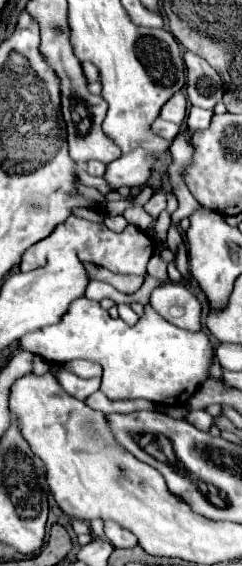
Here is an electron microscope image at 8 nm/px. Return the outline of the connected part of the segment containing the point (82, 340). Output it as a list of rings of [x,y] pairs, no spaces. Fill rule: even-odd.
[[[86,297],[74,299],[66,311],[66,315],[60,317],[58,323],[42,327],[38,331],[32,331],[20,339],[24,350],[40,355],[48,363],[68,363],[70,359],[92,359],[98,361],[104,369],[102,375],[102,393],[116,401],[116,399],[148,399],[152,403],[160,405],[186,405],[190,395],[210,377],[210,365],[212,365],[212,341],[204,331],[186,331],[182,327],[176,327],[174,323],[168,323],[164,317],[160,317],[152,305],[146,305],[144,315],[138,319],[134,327],[128,327],[122,319],[112,319],[106,309],[102,309],[96,301],[90,301]]]

